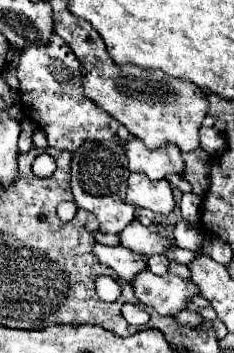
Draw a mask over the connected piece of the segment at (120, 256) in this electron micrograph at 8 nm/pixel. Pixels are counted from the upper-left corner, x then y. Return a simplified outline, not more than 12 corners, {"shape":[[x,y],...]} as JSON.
{"shape":[[94,245],[92,253],[118,277],[132,281],[146,269],[144,257],[116,245]]}

